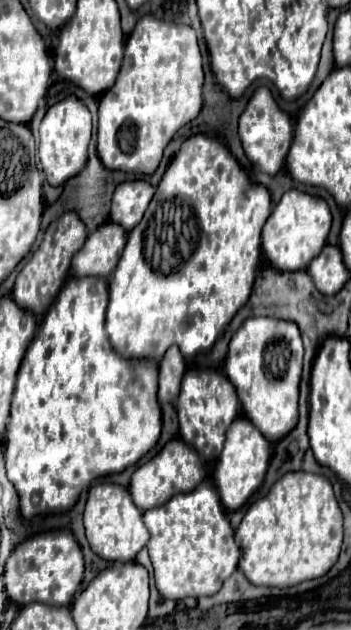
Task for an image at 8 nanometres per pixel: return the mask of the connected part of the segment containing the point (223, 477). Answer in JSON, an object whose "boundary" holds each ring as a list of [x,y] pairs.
{"boundary":[[[237,417],[225,437],[225,447],[221,453],[221,459],[215,469],[215,487],[221,497],[221,505],[227,511],[237,511],[247,503],[247,499],[259,489],[263,483],[267,465],[271,459],[271,443],[253,427],[253,423],[247,417]]]}

